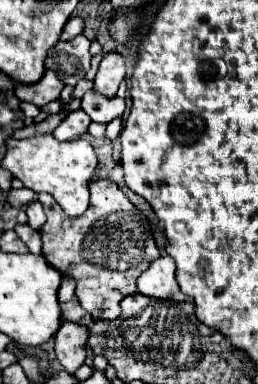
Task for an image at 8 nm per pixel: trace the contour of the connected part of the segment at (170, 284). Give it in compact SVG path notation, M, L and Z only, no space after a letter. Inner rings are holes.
M163 256L147 268L139 280L137 280L139 294L159 300L171 300L171 302L191 302L189 296L185 296L179 290L179 284L175 280L175 260L171 256Z

